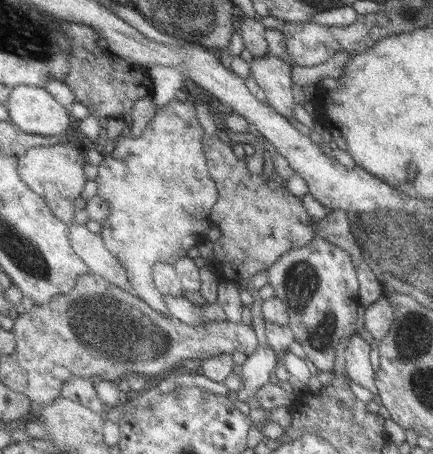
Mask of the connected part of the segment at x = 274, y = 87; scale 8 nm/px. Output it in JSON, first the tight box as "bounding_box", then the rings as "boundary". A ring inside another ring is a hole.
{"bounding_box":[247,54,294,119],"boundary":[[[264,54],[258,58],[247,57],[249,74],[254,82],[263,90],[268,106],[280,116],[292,119],[294,98],[290,93],[291,66],[282,62],[272,54]]]}

